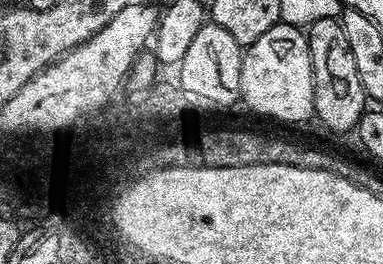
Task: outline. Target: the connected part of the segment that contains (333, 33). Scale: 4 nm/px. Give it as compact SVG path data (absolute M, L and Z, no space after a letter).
M334 17L318 19L318 23L307 26L306 36L312 60L312 108L315 120L320 120L326 128L336 133L355 130L360 116L366 112L366 98L362 91L362 79L358 79L358 67L350 51L350 42L342 32L339 20Z

